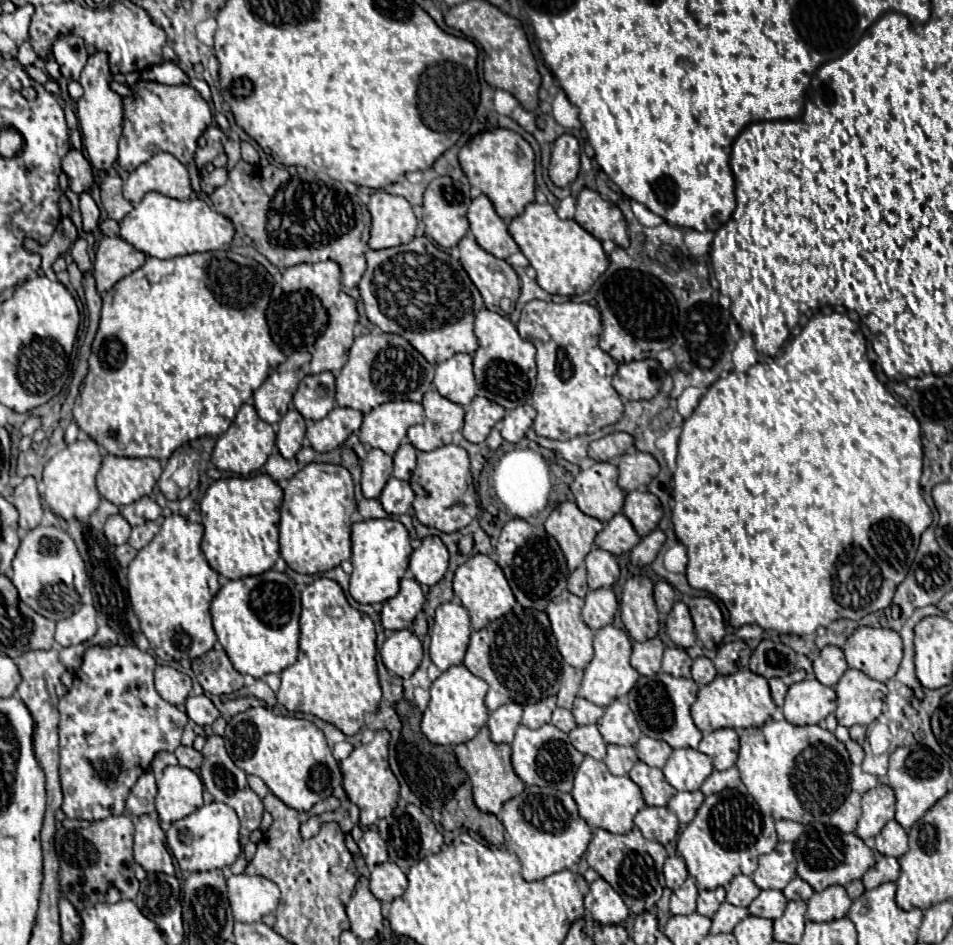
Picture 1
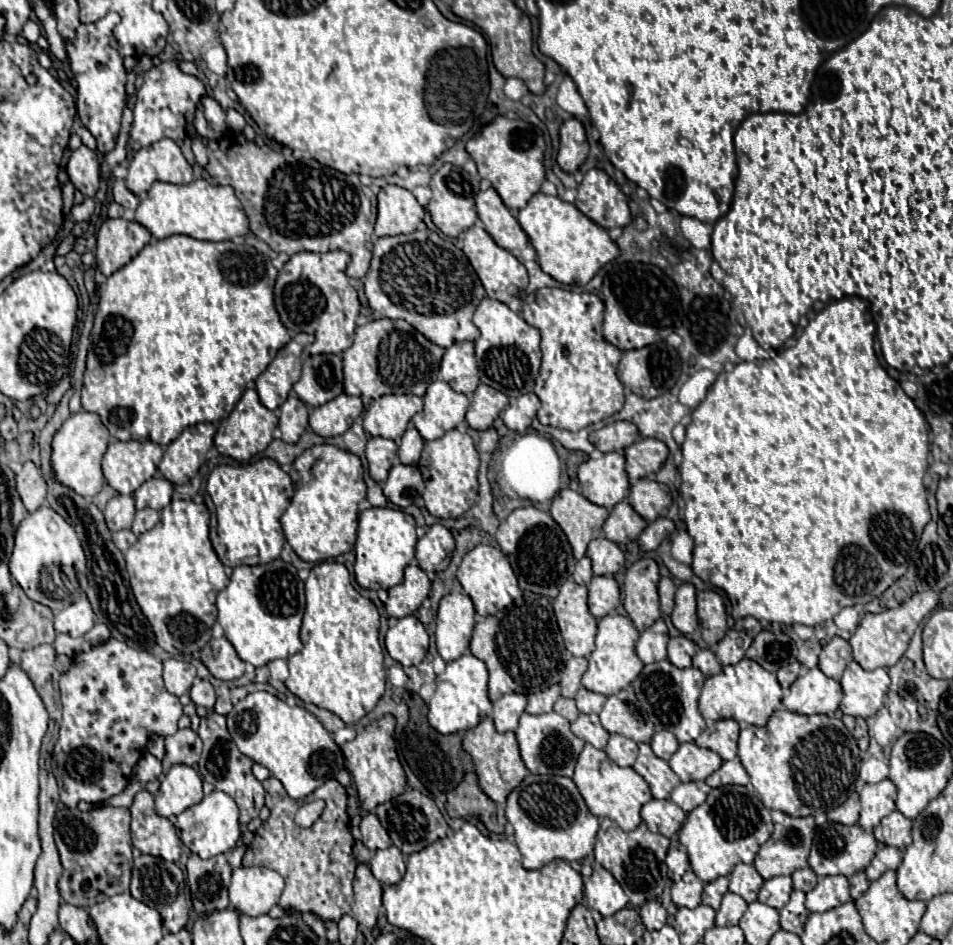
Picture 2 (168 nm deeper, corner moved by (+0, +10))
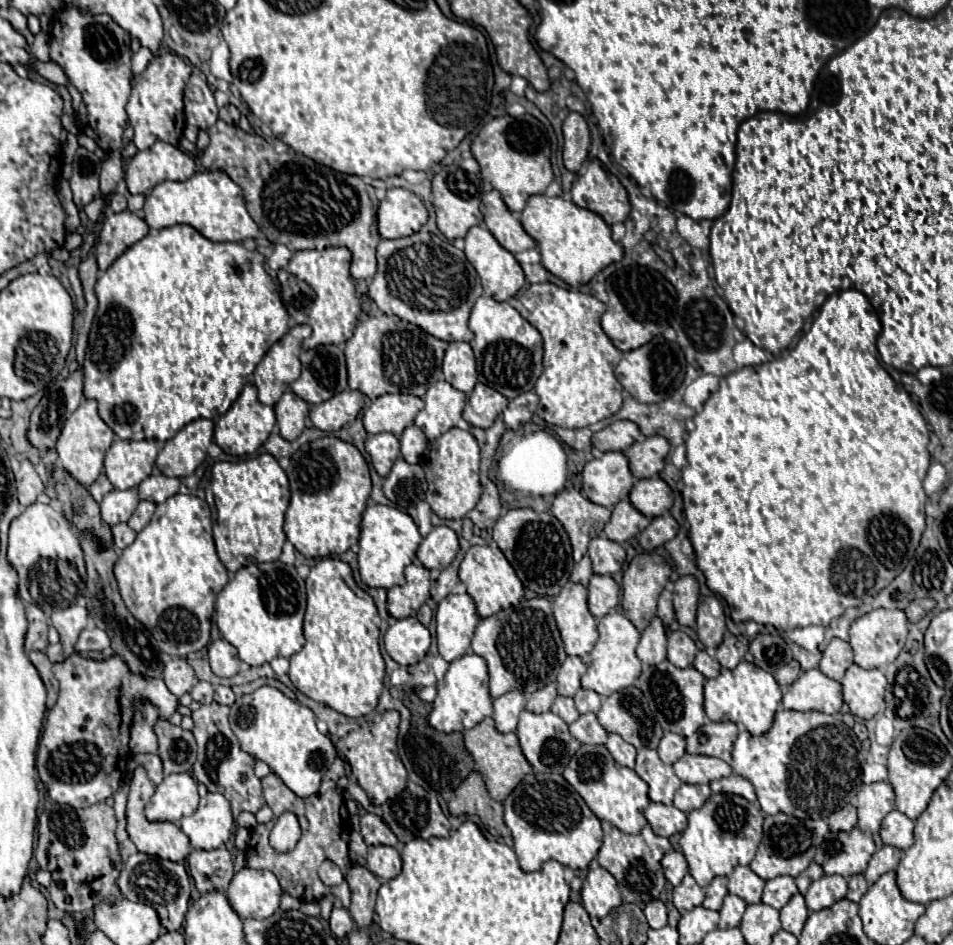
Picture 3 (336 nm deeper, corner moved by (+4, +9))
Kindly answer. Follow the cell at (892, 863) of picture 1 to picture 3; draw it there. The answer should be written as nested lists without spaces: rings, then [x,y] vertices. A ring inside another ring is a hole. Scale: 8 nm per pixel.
[[[884,845],[882,849],[878,849],[870,863],[868,863],[868,869],[864,871],[864,877],[866,881],[872,885],[878,881],[880,875],[884,875],[886,871],[892,871],[898,867],[898,861],[900,861],[900,849],[896,847],[890,847],[890,845]]]

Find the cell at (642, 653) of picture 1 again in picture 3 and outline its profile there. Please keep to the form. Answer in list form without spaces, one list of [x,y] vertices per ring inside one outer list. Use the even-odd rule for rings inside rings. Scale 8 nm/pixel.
[[[654,617],[652,623],[642,631],[636,655],[646,665],[658,665],[666,661],[666,627],[658,617]]]

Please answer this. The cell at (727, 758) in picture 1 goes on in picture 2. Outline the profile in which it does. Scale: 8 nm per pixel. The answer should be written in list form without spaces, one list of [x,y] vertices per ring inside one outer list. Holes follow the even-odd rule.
[[[716,720],[698,738],[696,744],[714,750],[722,760],[734,760],[738,754],[738,724],[736,720]]]

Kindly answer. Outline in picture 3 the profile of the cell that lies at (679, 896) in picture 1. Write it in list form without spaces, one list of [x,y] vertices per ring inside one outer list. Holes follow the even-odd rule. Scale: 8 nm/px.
[[[686,875],[682,883],[674,889],[674,905],[678,911],[690,911],[704,901],[704,889],[694,881],[692,875]]]

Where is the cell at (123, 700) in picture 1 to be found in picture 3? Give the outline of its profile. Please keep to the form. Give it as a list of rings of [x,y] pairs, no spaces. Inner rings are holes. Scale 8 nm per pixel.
[[[74,653],[54,665],[54,677],[60,683],[60,693],[56,705],[46,715],[36,753],[36,769],[54,801],[72,807],[90,807],[112,797],[124,777],[130,755],[128,737],[134,701],[150,699],[160,707],[160,717],[168,719],[176,711],[178,699],[168,691],[162,679],[130,675],[118,655],[106,661],[94,661]]]

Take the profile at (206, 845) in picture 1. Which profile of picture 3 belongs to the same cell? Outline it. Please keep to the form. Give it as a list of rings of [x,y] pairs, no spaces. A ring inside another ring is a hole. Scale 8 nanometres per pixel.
[[[208,793],[200,799],[196,813],[180,821],[180,829],[188,835],[192,847],[196,849],[218,849],[234,833],[235,819],[226,803],[224,795]]]

